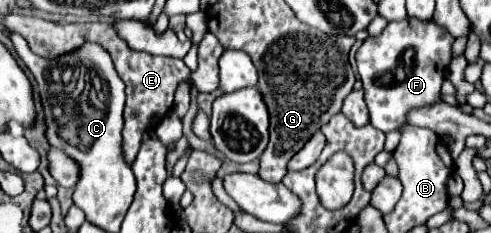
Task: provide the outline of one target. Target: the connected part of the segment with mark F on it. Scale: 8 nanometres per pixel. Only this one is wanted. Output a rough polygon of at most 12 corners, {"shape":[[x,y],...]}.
{"shape":[[418,18],[356,52],[382,132],[440,100],[454,38]]}

